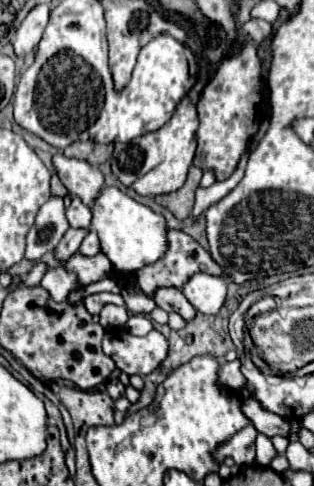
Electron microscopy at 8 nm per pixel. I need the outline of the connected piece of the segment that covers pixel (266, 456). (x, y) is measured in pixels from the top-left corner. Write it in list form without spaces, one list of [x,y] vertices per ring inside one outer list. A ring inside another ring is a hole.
[[[260,433],[256,437],[256,463],[262,467],[268,467],[274,457],[276,457],[276,449],[274,449],[272,441]]]

